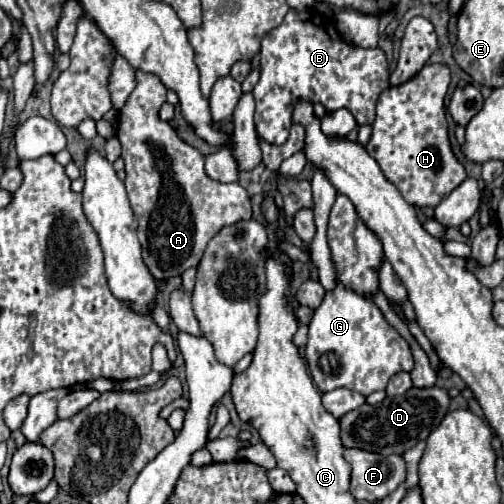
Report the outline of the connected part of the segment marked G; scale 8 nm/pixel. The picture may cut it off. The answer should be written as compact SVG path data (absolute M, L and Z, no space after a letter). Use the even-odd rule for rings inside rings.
M341 283L333 291L325 293L323 303L315 309L315 313L311 317L307 345L305 345L305 359L307 359L309 371L313 375L313 383L323 393L339 389L339 387L347 387L361 395L369 395L373 391L385 389L391 375L395 375L399 371L411 373L413 365L415 365L409 343L387 323L381 309L371 299L347 289Z

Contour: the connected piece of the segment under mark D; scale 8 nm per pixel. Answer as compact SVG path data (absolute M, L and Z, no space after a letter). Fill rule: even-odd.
M441 387L409 389L397 397L385 397L377 405L361 405L339 419L341 443L347 449L363 449L379 455L403 455L417 441L427 439L429 433L441 423L449 407L449 395Z

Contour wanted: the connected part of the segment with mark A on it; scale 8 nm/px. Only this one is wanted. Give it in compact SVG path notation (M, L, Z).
M137 71L137 87L121 109L117 127L117 139L121 141L121 157L125 159L127 173L125 189L139 223L137 237L143 247L143 263L157 281L167 281L171 277L183 275L189 267L197 267L205 253L205 245L219 233L219 229L241 219L251 219L251 201L247 191L239 183L223 185L209 179L203 169L205 157L195 147L181 141L169 123L159 119L159 109L165 103L165 93L167 91L159 77Z

